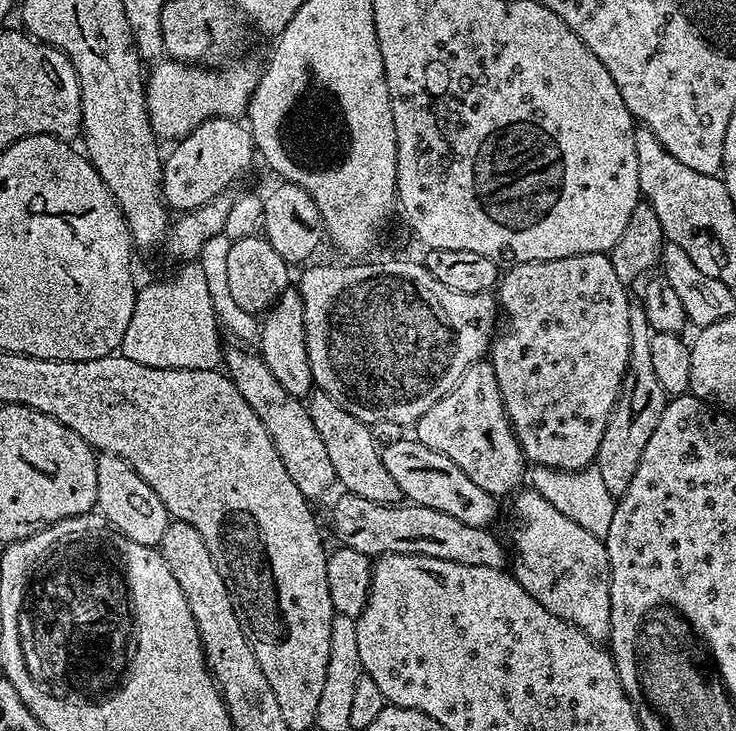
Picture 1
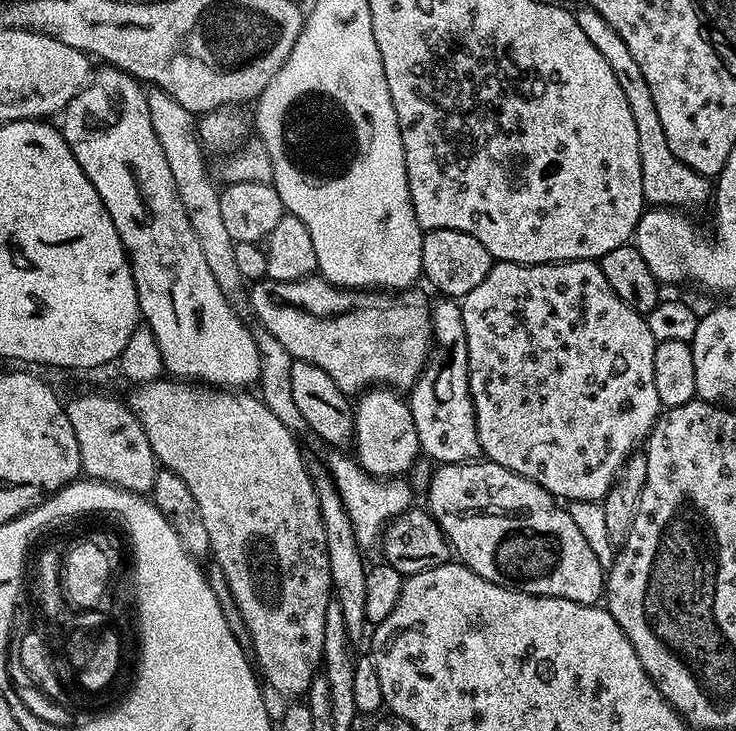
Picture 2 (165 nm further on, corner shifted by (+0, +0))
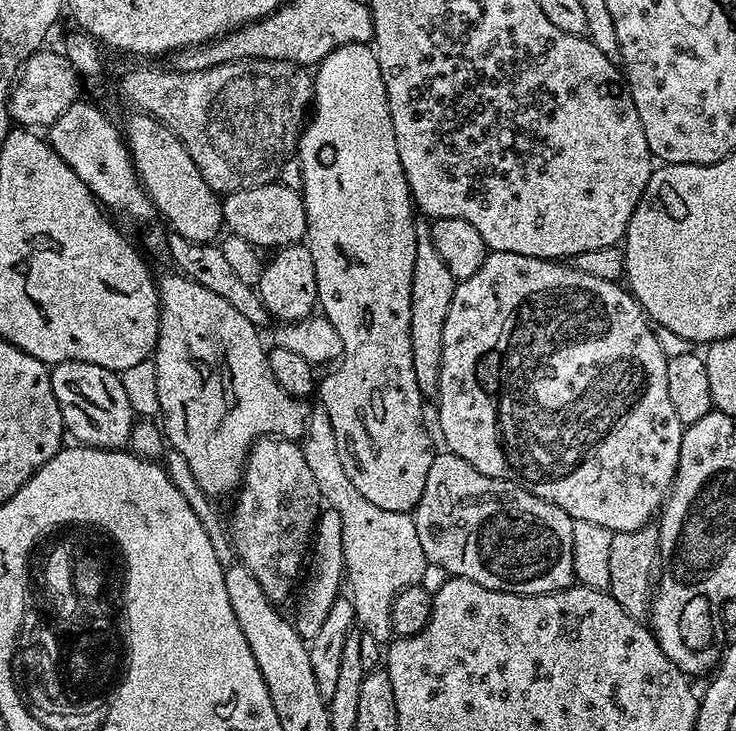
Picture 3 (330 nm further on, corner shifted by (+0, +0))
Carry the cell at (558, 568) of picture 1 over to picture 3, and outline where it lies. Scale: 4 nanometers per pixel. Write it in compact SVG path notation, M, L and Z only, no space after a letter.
M447 450L435 453L430 462L430 471L426 474L426 490L422 490L422 498L414 509L414 519L418 530L418 542L422 545L422 552L426 554L428 563L442 566L448 572L449 577L458 576L466 578L470 582L478 582L478 586L486 586L486 590L498 590L499 592L518 594L519 596L550 596L553 592L563 592L564 589L573 587L576 575L574 574L574 526L570 517L558 506L538 498L532 492L526 490L520 484L509 480L490 478L482 474L470 462L466 462L460 456L456 456Z

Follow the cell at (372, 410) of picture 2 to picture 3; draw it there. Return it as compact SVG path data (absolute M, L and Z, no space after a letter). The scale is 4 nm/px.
M346 44L336 48L325 60L320 61L314 72L314 107L311 109L310 119L303 125L298 137L298 157L301 160L304 183L302 195L307 226L306 245L314 260L314 274L317 275L318 308L323 317L333 324L334 329L338 330L344 347L342 359L332 369L337 368L324 381L321 379L318 384L318 397L320 396L320 404L324 407L323 415L330 422L330 426L334 426L334 438L338 442L338 458L350 482L354 482L354 490L358 490L358 494L362 494L366 502L374 502L374 506L382 506L382 510L411 513L422 498L422 490L426 490L426 474L430 471L430 462L434 455L432 440L428 437L427 426L424 425L426 400L418 386L418 378L414 374L414 354L410 342L412 279L414 278L418 225L412 217L412 212L414 213L412 193L408 190L406 174L398 158L398 142L394 138L394 126L390 118L386 86L382 82L382 70L378 66L375 51L369 45Z

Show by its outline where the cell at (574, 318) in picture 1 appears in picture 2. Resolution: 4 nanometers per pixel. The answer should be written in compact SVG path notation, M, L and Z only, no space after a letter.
M562 260L558 264L493 263L490 274L482 278L480 285L462 297L460 309L462 322L466 326L468 385L481 453L498 466L506 466L506 470L514 470L514 474L530 478L530 482L542 486L561 501L603 501L610 486L616 481L620 468L637 451L638 446L647 441L662 411L658 390L654 387L654 350L657 340L650 332L647 319L635 312L611 289L599 263L594 260Z

